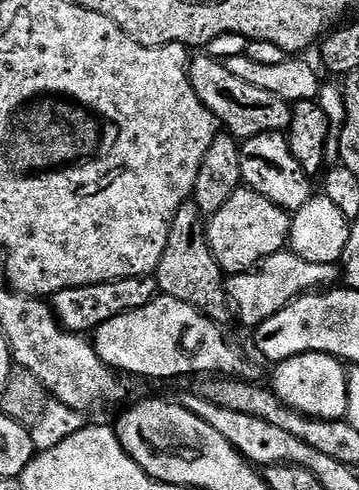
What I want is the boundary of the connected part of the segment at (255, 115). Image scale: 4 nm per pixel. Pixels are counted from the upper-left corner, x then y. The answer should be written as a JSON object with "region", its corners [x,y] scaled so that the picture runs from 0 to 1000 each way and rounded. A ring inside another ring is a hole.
{"region":[[[574,108],[543,110],[552,114],[543,120],[538,114],[526,122],[529,171],[535,182],[546,182],[546,198],[557,198],[563,212],[596,233],[599,243],[638,273],[671,288],[713,280],[724,271],[794,269],[808,255],[811,212],[799,210],[794,202],[769,198],[769,190],[747,190],[747,182],[713,182],[713,173],[691,173],[691,165],[669,165],[669,157],[635,149],[627,127],[610,124],[604,129],[591,114],[563,110]]]}

